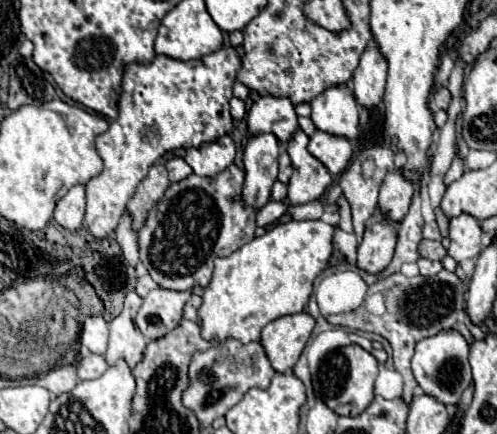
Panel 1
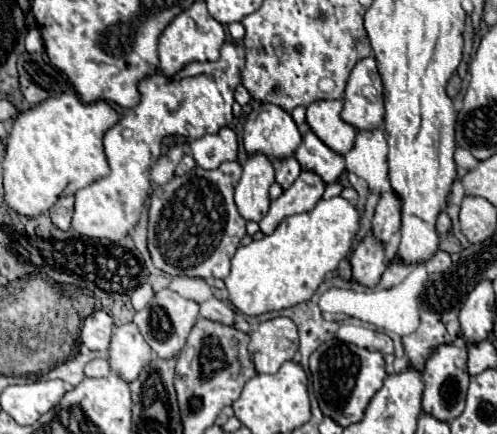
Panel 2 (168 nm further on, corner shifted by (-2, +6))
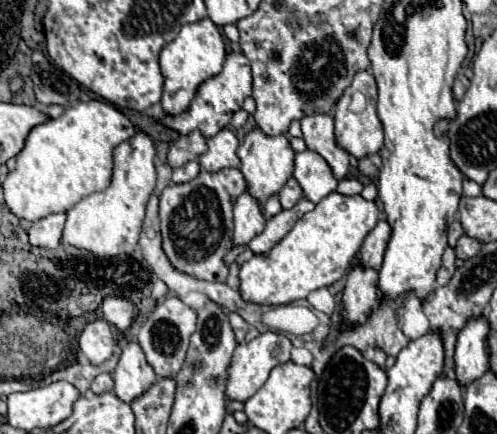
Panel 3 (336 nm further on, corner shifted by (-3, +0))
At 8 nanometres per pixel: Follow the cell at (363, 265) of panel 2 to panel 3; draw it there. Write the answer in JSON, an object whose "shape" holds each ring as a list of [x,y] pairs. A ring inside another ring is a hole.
{"shape":[[[354,267],[348,275],[346,287],[342,291],[342,305],[346,311],[346,323],[348,325],[362,325],[366,323],[372,305],[378,299],[378,287],[376,287],[376,269],[368,267]]]}

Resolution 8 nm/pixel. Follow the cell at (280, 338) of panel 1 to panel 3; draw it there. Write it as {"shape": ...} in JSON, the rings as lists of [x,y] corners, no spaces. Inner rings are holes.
{"shape":[[[262,333],[248,343],[240,343],[232,355],[228,365],[228,383],[226,383],[226,399],[228,401],[248,401],[268,379],[272,367],[276,363],[286,363],[290,359],[292,343],[282,333]]]}

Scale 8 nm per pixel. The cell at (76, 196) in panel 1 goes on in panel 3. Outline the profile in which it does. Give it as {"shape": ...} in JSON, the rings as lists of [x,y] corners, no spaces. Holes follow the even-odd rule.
{"shape":[[[56,213],[56,215],[48,215],[40,221],[36,221],[30,229],[28,229],[28,241],[34,247],[42,247],[42,249],[56,249],[60,245],[60,235],[64,229],[64,213]]]}

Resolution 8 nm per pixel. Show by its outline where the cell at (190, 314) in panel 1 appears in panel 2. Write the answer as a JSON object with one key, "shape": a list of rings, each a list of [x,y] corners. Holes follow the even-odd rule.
{"shape":[[[217,297],[203,301],[199,307],[201,307],[201,317],[205,317],[205,319],[211,319],[211,321],[217,321],[217,323],[223,323],[223,325],[233,325],[233,321],[235,321],[233,309],[227,307]]]}

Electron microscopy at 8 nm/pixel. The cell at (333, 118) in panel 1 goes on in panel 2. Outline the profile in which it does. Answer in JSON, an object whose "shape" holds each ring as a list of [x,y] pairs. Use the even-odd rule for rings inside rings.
{"shape":[[[321,99],[307,107],[307,123],[311,131],[333,151],[345,155],[353,143],[357,129],[341,119],[341,99]]]}

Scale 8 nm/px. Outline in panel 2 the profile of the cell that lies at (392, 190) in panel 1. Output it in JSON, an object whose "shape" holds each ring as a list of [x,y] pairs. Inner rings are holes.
{"shape":[[[389,189],[381,193],[379,203],[375,207],[375,217],[373,217],[373,235],[383,241],[385,245],[386,265],[397,253],[401,237],[401,205],[399,195]]]}

